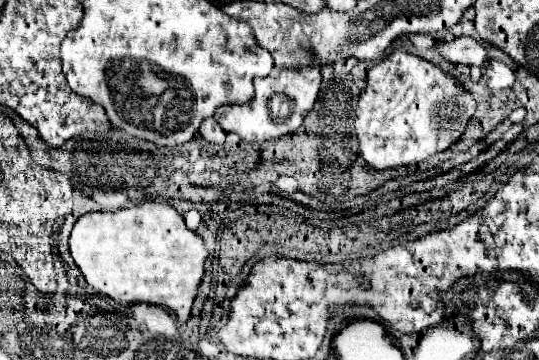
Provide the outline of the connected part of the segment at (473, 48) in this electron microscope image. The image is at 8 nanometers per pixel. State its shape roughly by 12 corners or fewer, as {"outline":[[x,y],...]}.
{"outline":[[473,37],[437,41],[449,63],[485,65],[487,51]]}

